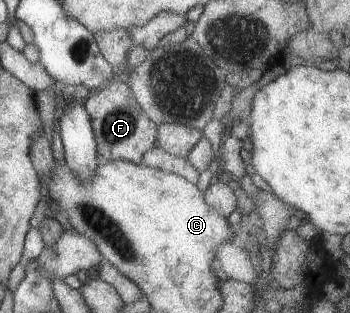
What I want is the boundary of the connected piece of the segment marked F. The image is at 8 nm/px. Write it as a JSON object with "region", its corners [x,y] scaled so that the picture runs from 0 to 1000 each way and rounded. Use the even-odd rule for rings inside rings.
{"region":[[[351,252],[311,259],[300,281],[234,323],[254,371],[274,492],[297,511],[357,511],[403,527],[409,492],[437,470],[446,399],[414,371]]]}

